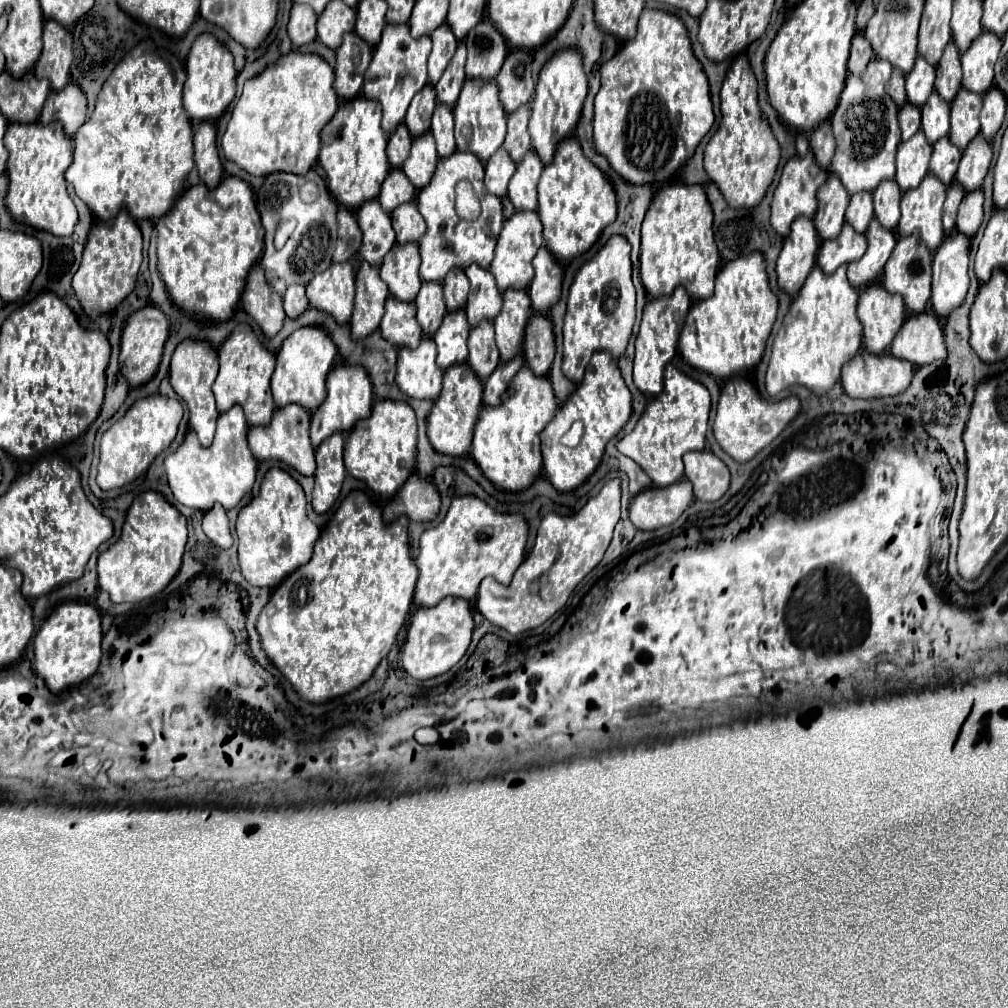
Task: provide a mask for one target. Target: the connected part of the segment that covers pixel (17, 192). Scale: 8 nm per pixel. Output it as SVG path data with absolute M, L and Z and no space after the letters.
M10 123L4 135L8 157L8 197L10 215L26 225L48 231L58 237L72 235L78 221L76 207L66 191L64 173L72 163L72 139L64 135L62 123Z

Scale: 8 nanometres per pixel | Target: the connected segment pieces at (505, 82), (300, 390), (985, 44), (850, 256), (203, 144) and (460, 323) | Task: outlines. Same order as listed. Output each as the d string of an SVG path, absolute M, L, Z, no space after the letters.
M514 49L502 71L498 73L498 87L500 87L500 101L506 113L516 111L520 105L528 103L534 95L534 79L532 79L532 55L524 49Z
M302 327L284 339L278 351L276 371L272 375L272 395L276 407L284 407L288 403L300 403L304 409L314 411L322 399L326 397L326 375L336 359L336 345L330 335L326 335L324 327Z
M984 31L968 51L962 53L964 79L962 85L970 91L984 95L994 81L994 63L998 59L1002 39L990 31Z
M844 223L838 239L822 241L818 251L818 265L826 275L834 273L842 263L852 263L854 259L862 259L862 251L866 251L866 237L856 233L850 223Z
M204 121L196 127L194 161L196 161L200 181L206 187L216 187L222 179L222 163L216 147L216 127L210 121Z
M448 311L444 315L444 321L440 329L434 333L434 343L438 345L438 367L448 369L450 365L464 363L468 355L468 333L470 333L470 323L466 319L466 311Z

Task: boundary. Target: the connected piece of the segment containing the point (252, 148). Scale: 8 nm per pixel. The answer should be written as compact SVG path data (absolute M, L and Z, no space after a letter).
M292 51L244 83L242 97L222 137L222 153L256 177L266 177L274 171L304 175L318 159L320 129L336 109L332 67L316 53Z

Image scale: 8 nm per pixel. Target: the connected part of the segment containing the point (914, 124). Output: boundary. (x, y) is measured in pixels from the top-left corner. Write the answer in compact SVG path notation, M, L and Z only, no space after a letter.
M906 103L898 113L900 129L902 129L902 141L910 139L920 129L920 109L912 103Z

